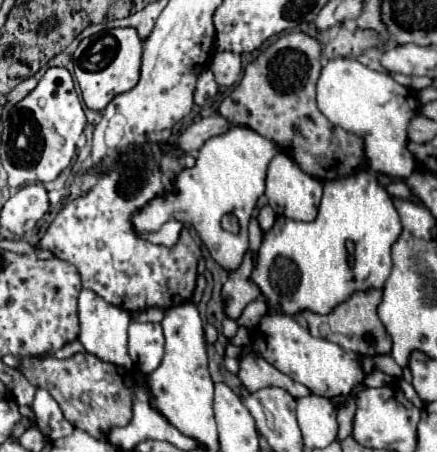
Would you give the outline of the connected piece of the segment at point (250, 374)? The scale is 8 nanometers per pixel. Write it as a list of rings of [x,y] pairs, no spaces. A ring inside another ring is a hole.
[[[250,353],[240,361],[238,377],[248,391],[256,391],[262,387],[280,387],[296,399],[305,397],[310,393],[304,385],[292,381],[288,375],[284,375],[276,367],[268,365],[268,361],[264,361],[258,353]]]

